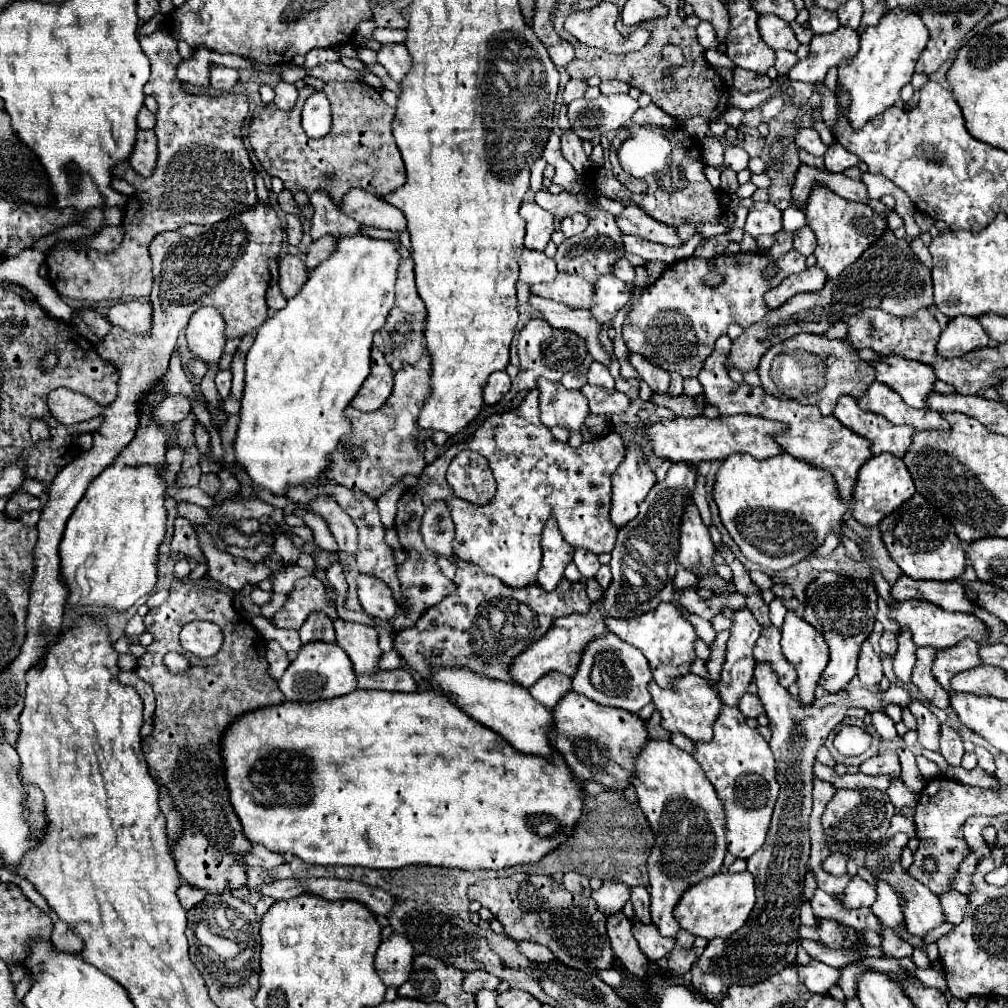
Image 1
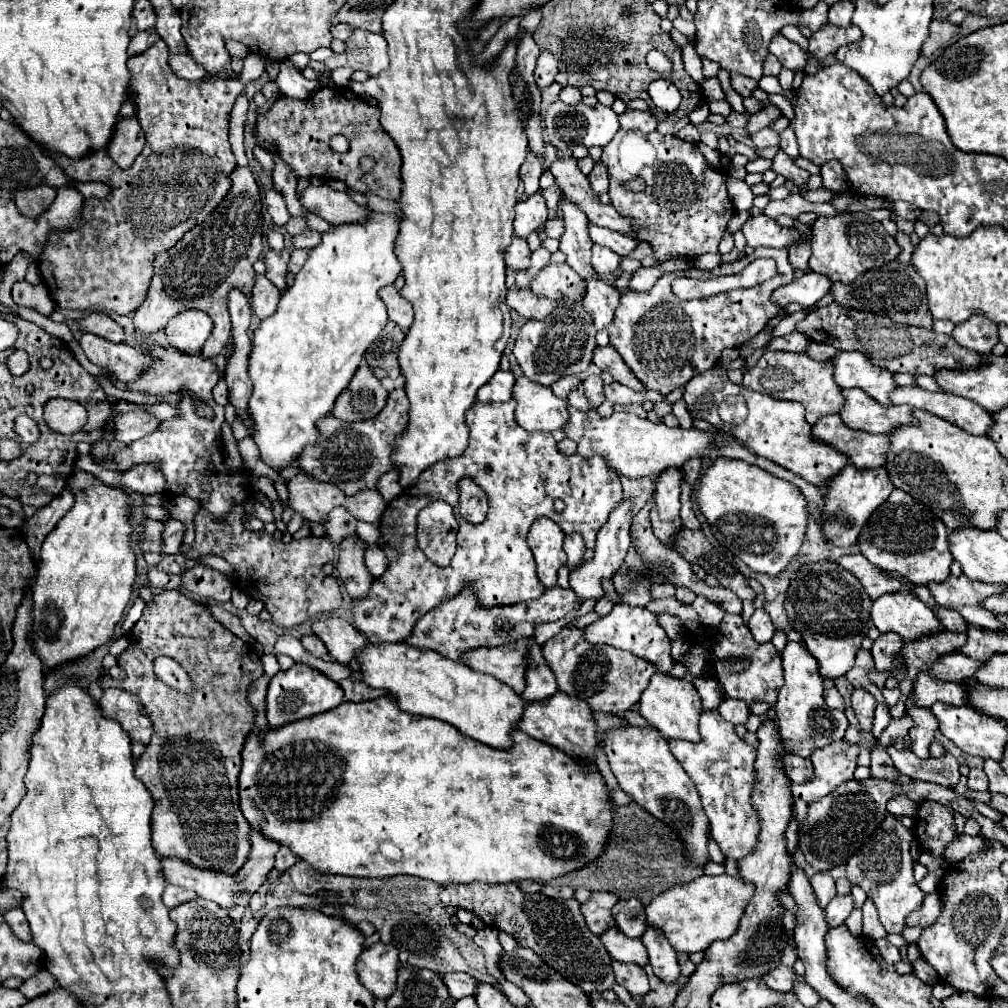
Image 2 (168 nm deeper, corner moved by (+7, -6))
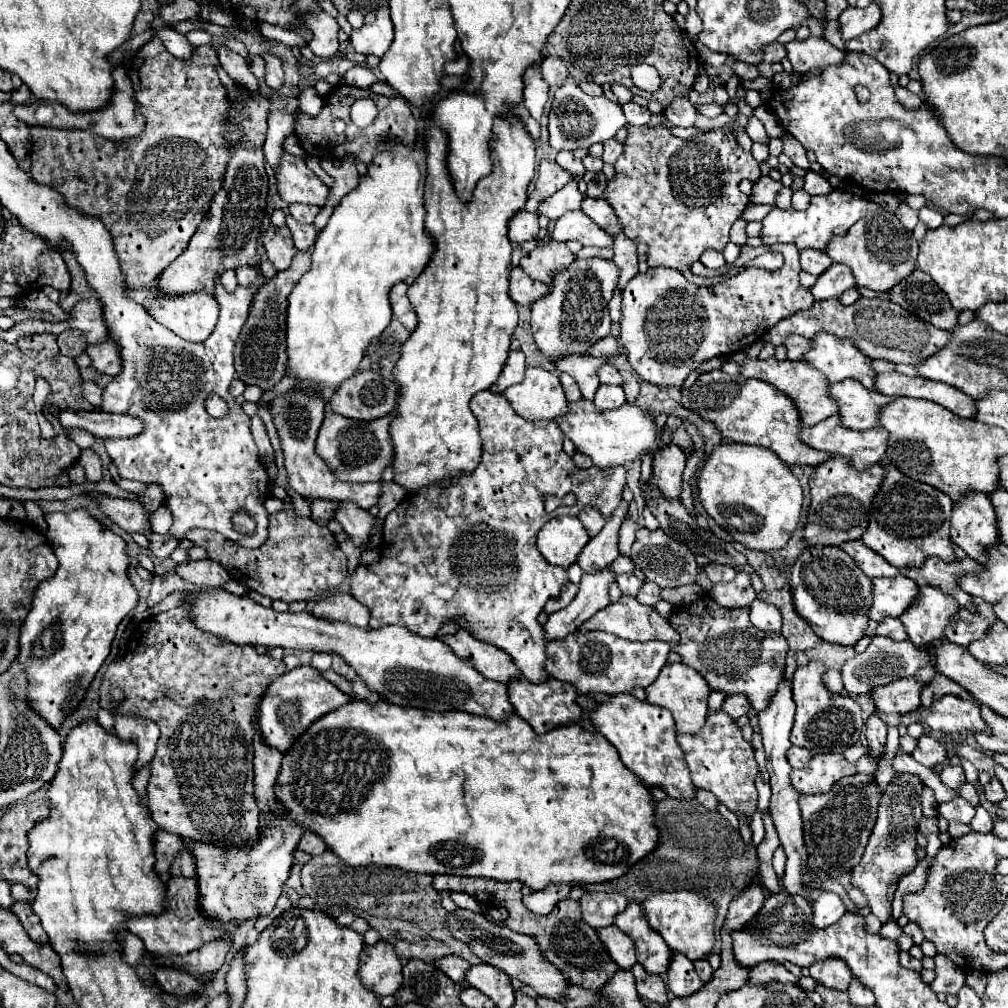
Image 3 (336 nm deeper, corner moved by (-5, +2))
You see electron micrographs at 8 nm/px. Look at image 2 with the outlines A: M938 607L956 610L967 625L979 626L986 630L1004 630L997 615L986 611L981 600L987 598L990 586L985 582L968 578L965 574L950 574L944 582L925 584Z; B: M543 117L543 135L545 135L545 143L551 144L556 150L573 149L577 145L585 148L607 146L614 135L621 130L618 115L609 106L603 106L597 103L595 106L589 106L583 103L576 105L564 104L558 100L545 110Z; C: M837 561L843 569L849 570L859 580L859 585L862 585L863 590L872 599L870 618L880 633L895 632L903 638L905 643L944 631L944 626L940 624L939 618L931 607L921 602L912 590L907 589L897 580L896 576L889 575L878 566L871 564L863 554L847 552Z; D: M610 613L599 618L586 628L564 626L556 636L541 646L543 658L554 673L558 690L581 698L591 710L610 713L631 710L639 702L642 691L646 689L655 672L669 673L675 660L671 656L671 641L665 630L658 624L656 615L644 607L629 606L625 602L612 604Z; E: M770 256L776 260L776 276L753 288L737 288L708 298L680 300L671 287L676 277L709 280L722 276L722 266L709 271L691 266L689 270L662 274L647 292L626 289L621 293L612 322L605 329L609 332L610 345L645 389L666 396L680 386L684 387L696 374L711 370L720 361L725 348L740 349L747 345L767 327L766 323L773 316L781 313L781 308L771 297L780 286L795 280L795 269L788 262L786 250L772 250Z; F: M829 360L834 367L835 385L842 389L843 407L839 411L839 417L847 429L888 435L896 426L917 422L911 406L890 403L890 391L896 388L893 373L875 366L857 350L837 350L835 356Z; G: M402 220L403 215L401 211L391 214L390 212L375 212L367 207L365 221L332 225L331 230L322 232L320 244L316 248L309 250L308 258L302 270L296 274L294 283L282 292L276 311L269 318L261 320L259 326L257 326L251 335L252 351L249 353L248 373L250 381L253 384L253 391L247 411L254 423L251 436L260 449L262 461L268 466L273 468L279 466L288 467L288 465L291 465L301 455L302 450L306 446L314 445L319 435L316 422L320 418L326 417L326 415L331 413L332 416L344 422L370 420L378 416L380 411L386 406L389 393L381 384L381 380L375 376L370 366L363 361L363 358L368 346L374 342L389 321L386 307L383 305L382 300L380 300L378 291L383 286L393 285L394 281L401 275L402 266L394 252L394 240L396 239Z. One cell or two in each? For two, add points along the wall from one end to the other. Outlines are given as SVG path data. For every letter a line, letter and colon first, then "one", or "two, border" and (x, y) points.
A: one
B: one
C: two, border (906, 589), (882, 593), (872, 599)
D: two, border (583, 629), (583, 636), (588, 641), (607, 643), (631, 651), (647, 659), (657, 670)
E: one
F: two, border (842, 389), (858, 388), (881, 405), (891, 404)
G: two, border (363, 361), (335, 400), (331, 412)

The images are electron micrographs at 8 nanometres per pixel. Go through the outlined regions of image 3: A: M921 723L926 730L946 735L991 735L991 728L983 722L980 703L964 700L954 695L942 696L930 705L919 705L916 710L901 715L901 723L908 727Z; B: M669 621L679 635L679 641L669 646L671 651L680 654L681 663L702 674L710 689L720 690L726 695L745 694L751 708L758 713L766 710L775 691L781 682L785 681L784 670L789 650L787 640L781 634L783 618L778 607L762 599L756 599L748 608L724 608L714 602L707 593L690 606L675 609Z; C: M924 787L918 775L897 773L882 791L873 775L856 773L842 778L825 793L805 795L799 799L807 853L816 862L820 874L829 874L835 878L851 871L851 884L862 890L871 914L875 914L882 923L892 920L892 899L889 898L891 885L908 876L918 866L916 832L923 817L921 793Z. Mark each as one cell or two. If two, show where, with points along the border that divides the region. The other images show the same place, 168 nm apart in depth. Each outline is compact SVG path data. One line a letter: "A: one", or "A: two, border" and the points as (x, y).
A: one
B: two, border (749, 606), (748, 617), (755, 627), (780, 633)
C: two, border (883, 791), (878, 802), (877, 817), (873, 823), (873, 828), (859, 861), (851, 871)

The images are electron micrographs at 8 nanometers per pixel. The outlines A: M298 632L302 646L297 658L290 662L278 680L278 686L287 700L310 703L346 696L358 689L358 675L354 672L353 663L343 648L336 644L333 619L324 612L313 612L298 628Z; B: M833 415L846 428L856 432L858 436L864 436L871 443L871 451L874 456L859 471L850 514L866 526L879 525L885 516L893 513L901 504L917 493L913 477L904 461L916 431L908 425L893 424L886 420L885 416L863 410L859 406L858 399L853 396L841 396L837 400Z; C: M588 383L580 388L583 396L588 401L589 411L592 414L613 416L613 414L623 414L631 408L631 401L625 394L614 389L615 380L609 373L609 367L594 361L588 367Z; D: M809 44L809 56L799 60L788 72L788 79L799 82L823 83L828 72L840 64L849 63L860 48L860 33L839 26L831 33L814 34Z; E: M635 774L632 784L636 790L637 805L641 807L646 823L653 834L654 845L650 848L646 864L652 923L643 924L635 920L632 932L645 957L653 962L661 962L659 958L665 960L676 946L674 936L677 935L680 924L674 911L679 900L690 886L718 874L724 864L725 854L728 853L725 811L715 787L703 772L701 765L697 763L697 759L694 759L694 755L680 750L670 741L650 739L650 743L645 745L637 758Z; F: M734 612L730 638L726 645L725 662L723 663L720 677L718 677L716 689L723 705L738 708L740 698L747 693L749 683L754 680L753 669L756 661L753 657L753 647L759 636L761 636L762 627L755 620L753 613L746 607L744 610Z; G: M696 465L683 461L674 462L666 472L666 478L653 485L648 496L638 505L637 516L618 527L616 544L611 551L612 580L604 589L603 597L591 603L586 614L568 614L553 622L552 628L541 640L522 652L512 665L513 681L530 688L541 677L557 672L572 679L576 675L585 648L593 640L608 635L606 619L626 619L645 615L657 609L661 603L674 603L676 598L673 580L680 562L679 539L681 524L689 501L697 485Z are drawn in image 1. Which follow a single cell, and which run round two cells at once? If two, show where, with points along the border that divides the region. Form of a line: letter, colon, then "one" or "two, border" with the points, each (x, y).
A: two, border (335, 642), (313, 640), (302, 644)
B: two, border (874, 455), (887, 452), (903, 459)
C: two, border (587, 383), (600, 386), (613, 389)
D: one
E: two, border (651, 923), (664, 935), (673, 937)
F: one
G: one

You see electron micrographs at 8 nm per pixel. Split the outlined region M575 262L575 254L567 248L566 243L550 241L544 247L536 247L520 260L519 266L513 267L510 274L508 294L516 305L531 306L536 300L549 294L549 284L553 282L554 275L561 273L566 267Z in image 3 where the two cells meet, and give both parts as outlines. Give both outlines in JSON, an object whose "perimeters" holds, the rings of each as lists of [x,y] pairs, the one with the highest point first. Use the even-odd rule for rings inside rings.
{"perimeters":[[[[550,241],[523,256],[519,265],[533,281],[549,285],[554,275],[571,266],[572,262],[575,262],[575,254],[570,252],[566,243]]],[[[521,266],[513,267],[510,274],[508,294],[516,305],[531,306],[536,300],[549,294],[549,285],[533,281]]]]}

